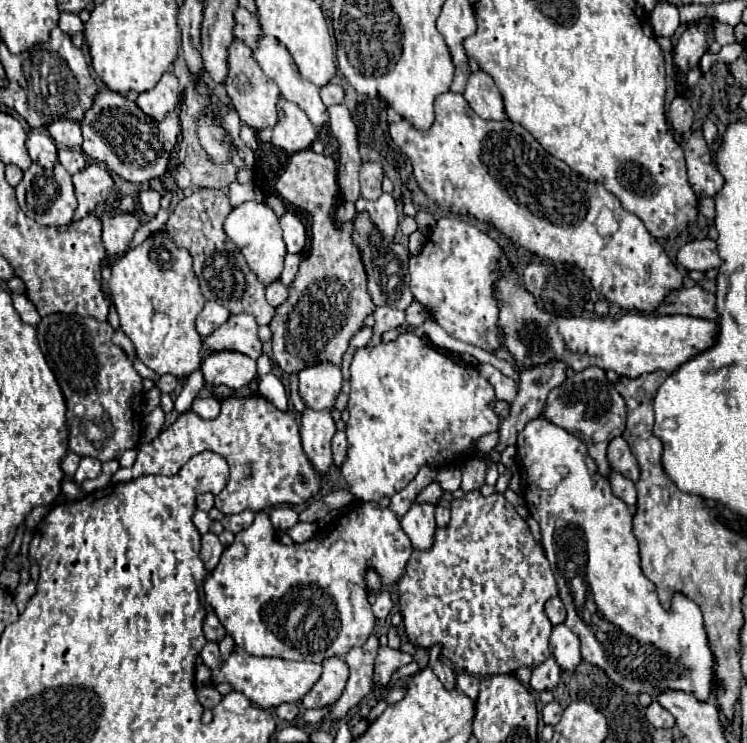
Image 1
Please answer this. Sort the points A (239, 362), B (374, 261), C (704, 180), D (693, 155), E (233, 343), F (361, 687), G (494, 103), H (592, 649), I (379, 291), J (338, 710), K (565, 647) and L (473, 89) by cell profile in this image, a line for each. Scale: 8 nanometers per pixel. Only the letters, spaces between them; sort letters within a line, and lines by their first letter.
A
B I
C D
E
F J
G L
H
K

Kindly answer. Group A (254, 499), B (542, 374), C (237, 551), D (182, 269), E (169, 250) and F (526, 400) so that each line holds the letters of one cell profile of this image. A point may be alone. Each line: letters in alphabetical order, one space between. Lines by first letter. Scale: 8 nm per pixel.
A
B F
C
D E

